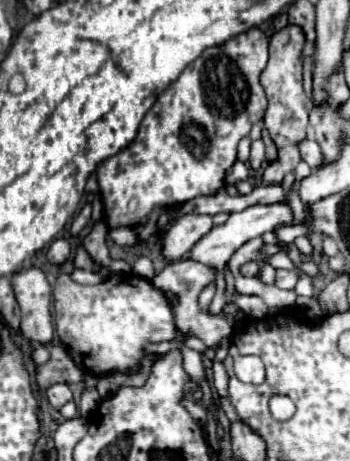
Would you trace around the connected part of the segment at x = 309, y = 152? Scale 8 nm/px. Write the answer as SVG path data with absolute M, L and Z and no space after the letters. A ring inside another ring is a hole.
M304 139L300 143L300 155L302 159L310 165L310 169L318 169L322 163L324 163L324 155L320 151L320 145L316 141L310 141L310 139Z

